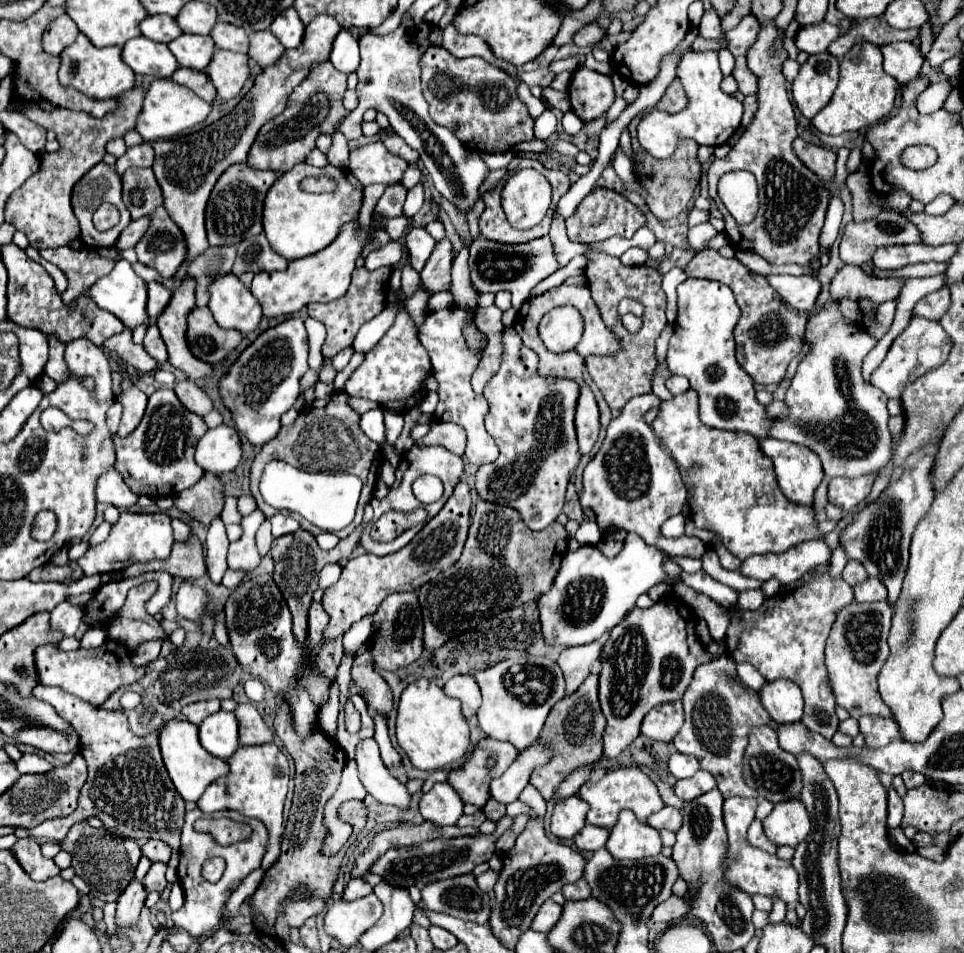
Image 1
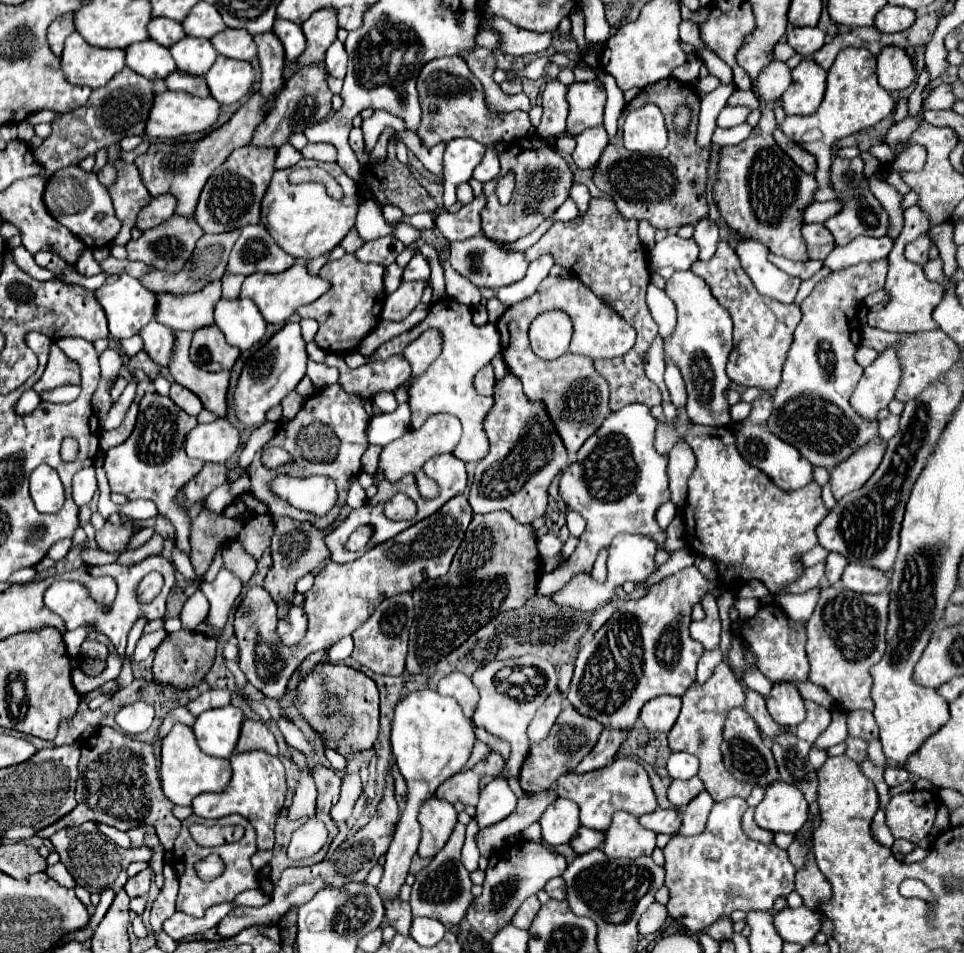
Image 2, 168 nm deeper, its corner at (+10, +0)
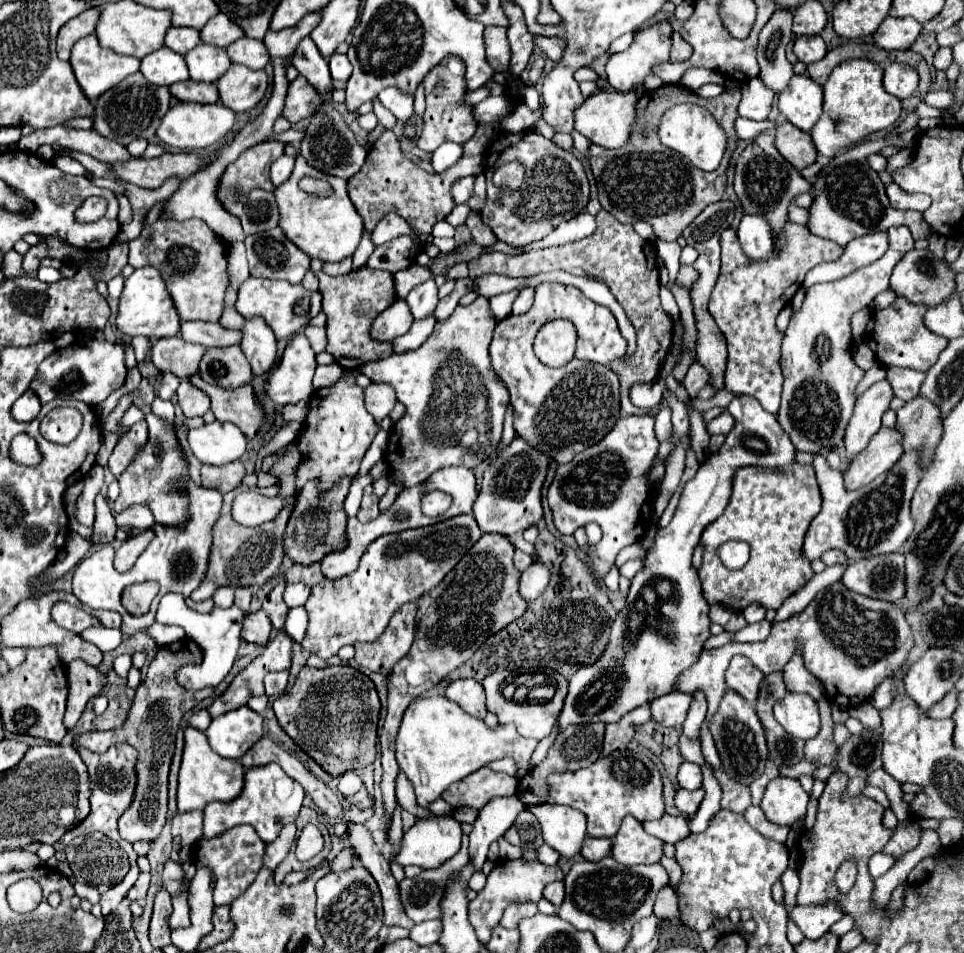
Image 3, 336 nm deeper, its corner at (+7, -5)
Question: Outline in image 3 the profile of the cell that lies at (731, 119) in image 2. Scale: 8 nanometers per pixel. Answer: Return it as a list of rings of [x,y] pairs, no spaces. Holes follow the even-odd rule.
[[[748,80],[742,86],[742,102],[738,106],[738,116],[748,120],[766,120],[772,106],[772,92],[760,84],[760,80]]]

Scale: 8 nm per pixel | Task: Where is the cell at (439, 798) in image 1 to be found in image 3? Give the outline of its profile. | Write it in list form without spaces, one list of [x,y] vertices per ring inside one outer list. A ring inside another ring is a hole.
[[[432,816],[432,818],[422,818],[418,820],[402,840],[400,852],[394,856],[394,862],[400,866],[420,866],[420,868],[438,868],[444,864],[444,860],[452,858],[460,850],[460,838],[462,838],[462,828],[460,822],[454,820],[454,816]]]

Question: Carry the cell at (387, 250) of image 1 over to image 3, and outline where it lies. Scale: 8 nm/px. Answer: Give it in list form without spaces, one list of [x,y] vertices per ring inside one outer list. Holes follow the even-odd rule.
[[[398,236],[396,240],[390,240],[374,248],[374,252],[368,258],[368,268],[380,268],[394,274],[402,268],[412,266],[416,262],[418,252],[420,252],[418,242],[414,242],[408,236]]]

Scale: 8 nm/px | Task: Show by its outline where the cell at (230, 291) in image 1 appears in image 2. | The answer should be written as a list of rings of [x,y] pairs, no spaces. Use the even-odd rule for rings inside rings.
[[[219,299],[215,305],[215,323],[227,341],[241,351],[249,351],[253,345],[257,345],[263,339],[267,327],[251,299],[243,299],[243,303],[239,299]]]

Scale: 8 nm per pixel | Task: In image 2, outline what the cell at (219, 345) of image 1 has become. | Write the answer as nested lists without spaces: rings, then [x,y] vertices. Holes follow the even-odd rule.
[[[215,325],[203,327],[193,333],[191,359],[205,371],[231,371],[239,355],[241,351],[237,347],[231,347],[221,335],[221,329]]]

